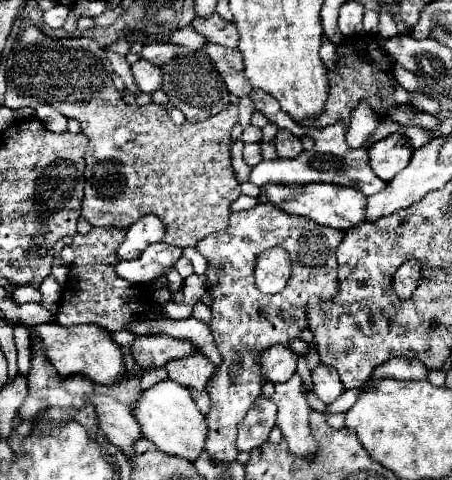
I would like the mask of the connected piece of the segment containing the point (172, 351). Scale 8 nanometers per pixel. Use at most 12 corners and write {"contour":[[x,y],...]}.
{"contour":[[168,335],[136,337],[136,373],[196,353],[190,341]]}

